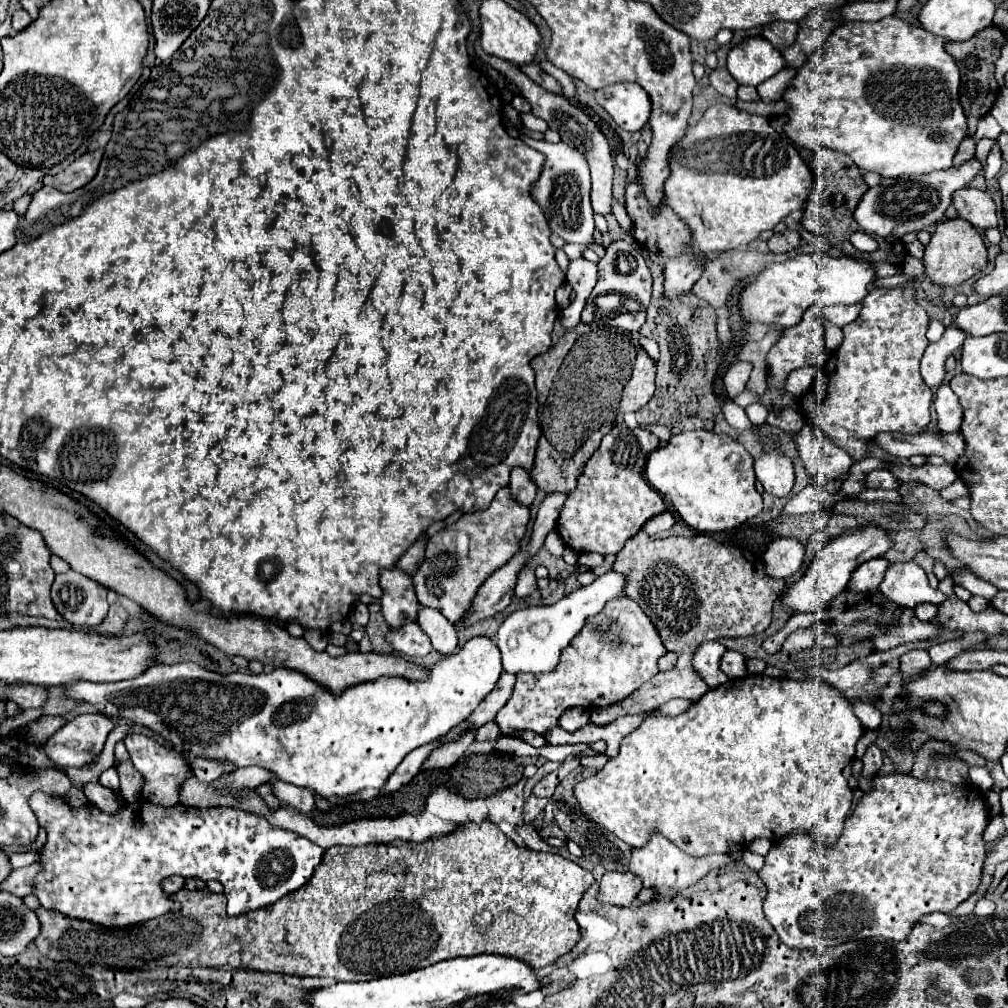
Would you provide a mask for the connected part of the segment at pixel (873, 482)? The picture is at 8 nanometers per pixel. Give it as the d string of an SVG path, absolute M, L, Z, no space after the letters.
M887 469L883 471L871 471L867 475L867 487L871 489L899 489L903 483Z

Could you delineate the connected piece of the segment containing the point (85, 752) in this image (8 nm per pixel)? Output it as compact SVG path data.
M79 715L63 725L45 745L45 753L57 767L83 767L103 751L115 723L101 715Z

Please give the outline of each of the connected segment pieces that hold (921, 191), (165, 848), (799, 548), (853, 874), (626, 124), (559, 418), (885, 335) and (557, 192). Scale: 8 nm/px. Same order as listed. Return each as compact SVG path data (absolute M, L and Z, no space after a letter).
M971 159L961 167L945 171L933 171L927 175L903 175L897 179L883 179L881 185L871 187L855 209L855 219L865 233L887 237L903 237L909 231L921 231L943 219L943 213L951 205L953 191L967 187L969 181L983 169L979 159Z
M33 793L29 797L29 807L31 811L35 813L37 821L39 821L39 827L45 829L47 833L47 843L41 847L41 853L39 853L39 859L37 863L41 865L41 871L35 875L35 881L33 881L33 895L39 899L41 907L49 909L49 911L57 911L65 917L71 917L71 919L85 919L85 921L91 921L95 925L101 925L105 929L123 929L123 927L133 927L133 925L141 925L143 921L149 921L149 919L155 919L155 917L161 917L165 913L177 913L179 911L179 903L171 901L171 897L161 889L161 881L167 879L167 877L173 877L173 875L181 875L181 877L199 877L203 881L209 881L209 879L217 879L219 883L223 883L223 887L227 889L227 899L229 899L229 915L241 915L241 913L247 913L247 911L253 911L253 909L259 909L259 907L265 907L265 905L271 905L275 903L277 899L281 899L283 895L303 887L315 867L321 863L321 857L323 857L323 849L315 843L311 843L309 839L297 835L297 833L289 833L289 831L283 831L283 829L277 829L273 825L269 825L265 819L259 819L255 815L247 815L247 813L241 813L241 811L235 811L235 809L193 809L193 807L185 807L181 803L177 803L177 807L155 807L155 805L123 805L119 807L117 813L109 815L101 809L97 809L95 805L83 805L83 807L71 807L69 803L65 803L61 797L49 797L45 793Z
M779 537L767 547L763 555L765 571L771 577L787 579L793 573L797 573L797 569L803 565L803 557L805 557L805 545L799 539Z
M889 773L889 775L873 775L871 779L871 791L863 793L859 799L855 811L845 819L845 829L841 837L835 843L829 845L819 845L815 843L813 835L805 835L805 831L793 831L779 841L773 843L765 857L765 867L759 871L759 877L763 879L767 887L767 897L763 901L763 911L767 921L775 927L779 939L793 949L821 949L821 947L831 947L831 945L841 945L847 939L867 939L867 937L885 937L893 941L903 941L913 925L923 917L933 911L943 911L951 913L959 903L969 899L977 887L981 885L981 875L983 875L983 863L987 857L987 847L983 841L983 831L989 825L989 805L985 799L985 793L981 789L975 789L973 785L953 785L947 781L923 781L907 773Z
M615 83L595 91L597 103L625 131L641 131L651 115L651 99L637 83Z
M579 323L571 333L563 335L557 345L547 353L531 361L537 385L537 415L541 423L541 439L535 455L535 467L531 477L539 489L545 493L571 493L575 489L577 475L581 475L589 457L601 445L601 439L613 429L613 425L623 423L625 413L633 413L647 405L655 393L655 361L643 351L631 333Z
M913 283L895 289L873 289L863 301L859 317L843 327L843 343L831 353L829 361L819 369L815 385L801 395L801 413L805 421L817 425L829 441L861 461L869 453L869 443L879 433L923 433L929 425L929 407L933 401L931 389L919 375L919 363L929 341L925 337L929 317L923 307L915 303Z
M523 137L527 145L541 151L547 161L543 165L539 181L533 185L533 199L543 207L543 213L549 221L549 227L553 233L563 237L567 243L591 243L595 225L593 225L593 209L589 201L591 191L591 171L589 161L585 159L583 151L577 151L575 147L569 147L567 143L547 143L547 141L535 141L529 137Z

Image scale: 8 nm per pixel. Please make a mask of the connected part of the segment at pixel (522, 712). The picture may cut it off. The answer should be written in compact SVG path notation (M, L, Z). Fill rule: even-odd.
M621 595L611 599L607 607L585 621L581 633L573 637L573 643L561 651L559 665L545 675L517 675L517 683L509 703L497 713L495 721L501 733L509 731L535 731L543 735L555 727L559 715L569 707L603 707L617 703L637 691L659 669L657 659L665 655L657 629L649 617L641 611L635 599Z

